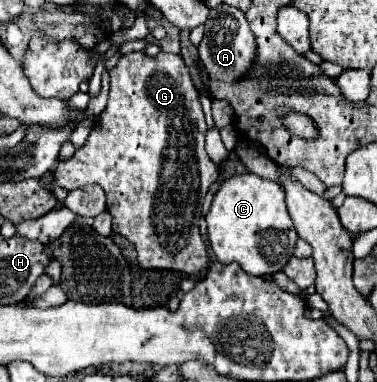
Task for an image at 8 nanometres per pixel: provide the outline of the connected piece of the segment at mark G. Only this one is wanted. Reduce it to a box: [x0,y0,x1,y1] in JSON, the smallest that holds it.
[53,52,217,276]

